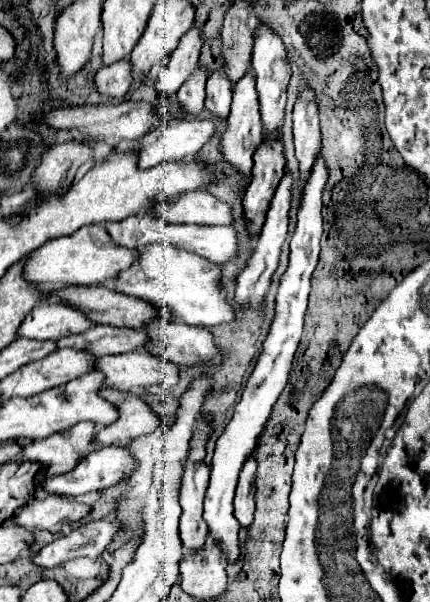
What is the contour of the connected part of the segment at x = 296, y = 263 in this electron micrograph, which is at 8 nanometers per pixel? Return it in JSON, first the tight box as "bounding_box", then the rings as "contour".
{"bounding_box":[205,154,329,564],"contour":[[[323,154],[315,158],[315,164],[311,166],[311,176],[307,178],[307,184],[303,188],[301,196],[301,206],[299,206],[299,222],[291,240],[291,256],[289,256],[289,268],[281,278],[281,286],[277,292],[277,308],[275,308],[275,320],[271,324],[271,332],[265,338],[263,352],[255,364],[255,370],[247,382],[247,388],[243,392],[241,402],[235,406],[235,414],[231,422],[227,424],[225,432],[219,436],[215,444],[215,454],[211,462],[211,482],[207,488],[205,496],[205,522],[209,526],[209,534],[225,550],[225,560],[227,564],[235,564],[239,560],[239,522],[233,516],[233,494],[237,486],[239,472],[243,464],[247,462],[247,456],[253,454],[257,446],[257,438],[261,436],[265,422],[271,414],[271,406],[283,392],[287,384],[287,376],[291,370],[291,360],[297,350],[299,338],[301,338],[301,328],[303,328],[303,316],[307,308],[307,296],[309,296],[309,280],[311,274],[317,266],[319,258],[319,240],[323,234],[323,216],[321,216],[321,196],[323,188],[329,180],[327,164],[323,160]]]}

